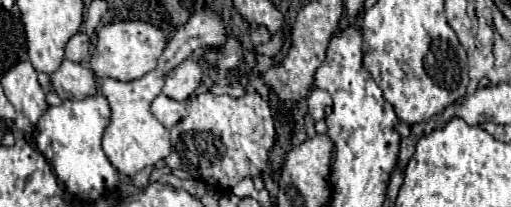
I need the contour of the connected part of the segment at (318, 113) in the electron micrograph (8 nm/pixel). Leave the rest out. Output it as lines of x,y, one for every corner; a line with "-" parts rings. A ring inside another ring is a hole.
317,87
311,91
307,103
309,103
309,113
311,113
311,117
315,121
325,119
331,113
331,107
333,107
331,95
327,91
323,91
323,89
317,89

